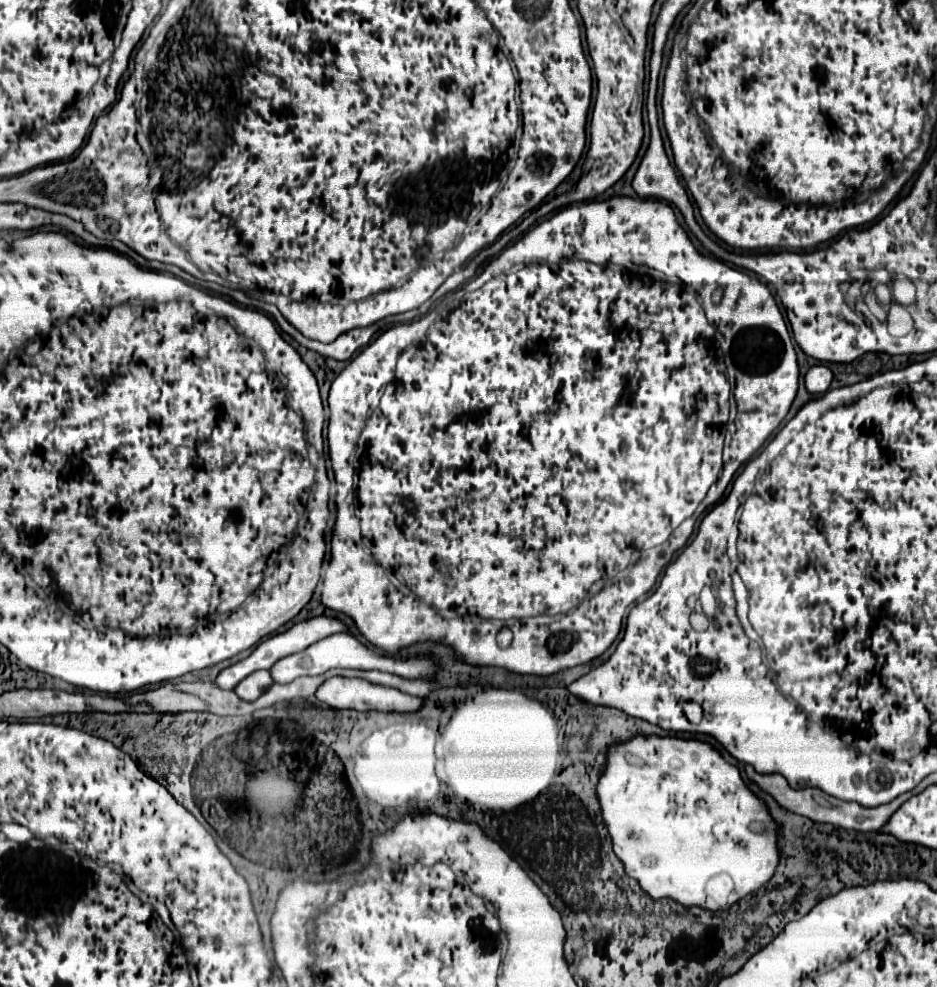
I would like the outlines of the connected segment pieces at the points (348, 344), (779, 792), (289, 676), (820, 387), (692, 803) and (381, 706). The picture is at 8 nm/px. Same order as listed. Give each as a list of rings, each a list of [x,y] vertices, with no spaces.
[[[266,305],[266,313],[270,313],[276,323],[280,325],[280,329],[284,333],[288,333],[290,337],[294,337],[294,341],[298,341],[300,345],[324,355],[324,357],[332,357],[332,359],[338,359],[338,361],[348,361],[352,359],[352,355],[366,347],[372,339],[372,335],[378,331],[379,327],[377,324],[370,325],[370,327],[362,327],[362,329],[352,329],[352,331],[346,331],[344,335],[340,335],[336,341],[324,345],[324,343],[318,343],[318,341],[310,341],[306,339],[302,333],[298,333],[296,329],[290,327],[290,323],[280,315],[280,311],[274,307],[274,305]]]
[[[746,767],[746,773],[748,777],[758,783],[764,791],[768,791],[770,795],[776,797],[776,801],[786,807],[788,811],[794,811],[794,813],[800,813],[804,817],[810,817],[812,821],[820,821],[820,823],[832,823],[832,825],[840,825],[844,829],[856,829],[856,831],[880,831],[888,821],[890,817],[898,811],[898,807],[908,801],[910,797],[918,795],[920,791],[910,791],[910,793],[904,793],[900,797],[896,797],[892,803],[886,803],[886,805],[880,805],[880,807],[860,807],[858,803],[846,803],[846,801],[840,801],[840,799],[834,799],[830,795],[826,795],[824,791],[816,789],[816,787],[806,787],[806,789],[792,789],[788,785],[788,781],[782,777],[782,775],[764,775],[764,773],[756,773],[754,767]]]
[[[334,633],[334,635],[310,645],[308,649],[296,653],[296,655],[288,655],[288,657],[280,659],[278,663],[272,665],[270,675],[272,675],[274,683],[290,683],[292,679],[296,679],[300,675],[320,675],[320,673],[324,673],[332,667],[340,667],[340,669],[378,669],[378,671],[388,671],[388,673],[412,677],[412,679],[430,679],[432,673],[434,673],[434,665],[426,659],[398,661],[394,657],[384,657],[384,655],[374,653],[372,649],[364,647],[358,639],[354,639],[348,633]]]
[[[814,365],[806,373],[804,383],[806,383],[806,389],[810,393],[816,393],[816,395],[818,393],[826,393],[828,387],[830,387],[830,383],[832,383],[832,371],[826,365]]]
[[[634,735],[628,741],[610,745],[608,751],[606,751],[606,759],[604,759],[604,767],[602,767],[598,785],[596,785],[596,797],[598,797],[598,805],[600,805],[604,825],[610,833],[610,839],[612,839],[614,853],[624,863],[626,875],[636,879],[640,889],[644,893],[648,893],[654,901],[666,897],[666,899],[674,899],[682,907],[700,907],[700,909],[708,909],[708,911],[726,911],[736,901],[740,901],[742,897],[746,897],[746,895],[758,891],[762,885],[766,885],[772,879],[772,875],[774,875],[774,871],[780,863],[780,845],[778,845],[780,835],[782,835],[780,823],[776,819],[772,819],[768,805],[748,789],[748,785],[740,777],[740,771],[732,763],[728,763],[706,741],[680,739],[680,737],[660,737],[660,735]]]
[[[330,677],[318,691],[316,699],[334,709],[356,709],[356,711],[416,711],[422,705],[420,697],[406,695],[392,687],[380,687],[364,679]]]

